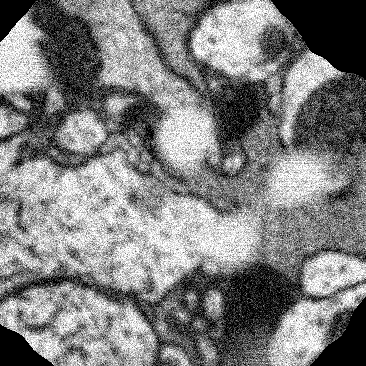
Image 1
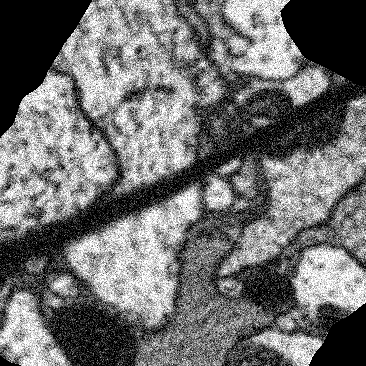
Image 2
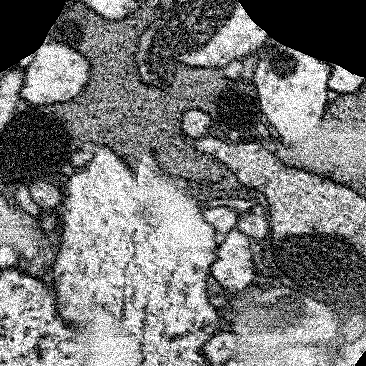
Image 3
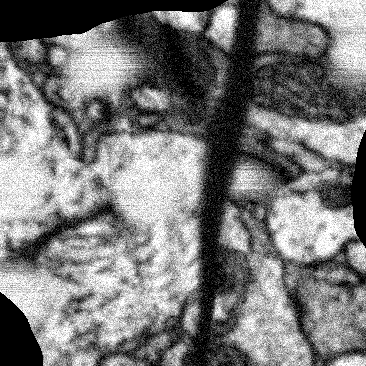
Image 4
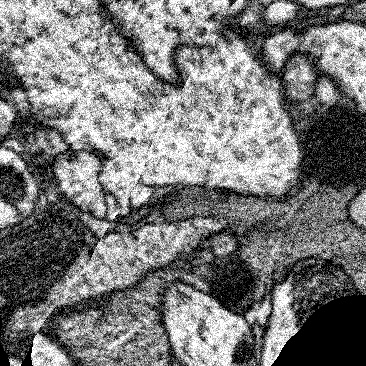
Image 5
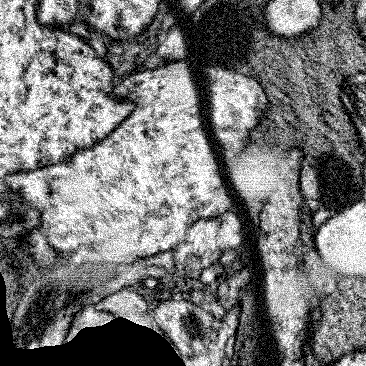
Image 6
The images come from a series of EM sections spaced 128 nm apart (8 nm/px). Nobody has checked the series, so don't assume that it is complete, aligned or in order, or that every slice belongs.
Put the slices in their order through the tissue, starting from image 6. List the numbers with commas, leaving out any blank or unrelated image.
6, 5, 2, 3, 1, 4

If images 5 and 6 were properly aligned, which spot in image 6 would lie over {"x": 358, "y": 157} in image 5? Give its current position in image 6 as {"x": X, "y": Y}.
{"x": 219, "y": 23}

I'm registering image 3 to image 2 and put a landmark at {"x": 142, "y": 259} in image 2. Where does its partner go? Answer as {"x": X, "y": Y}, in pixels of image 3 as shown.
{"x": 121, "y": 204}

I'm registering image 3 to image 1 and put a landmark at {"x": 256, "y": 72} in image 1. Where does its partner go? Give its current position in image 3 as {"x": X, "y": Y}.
{"x": 260, "y": 92}

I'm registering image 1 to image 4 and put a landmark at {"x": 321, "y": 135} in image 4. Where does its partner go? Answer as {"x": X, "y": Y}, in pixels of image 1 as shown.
{"x": 295, "y": 101}

